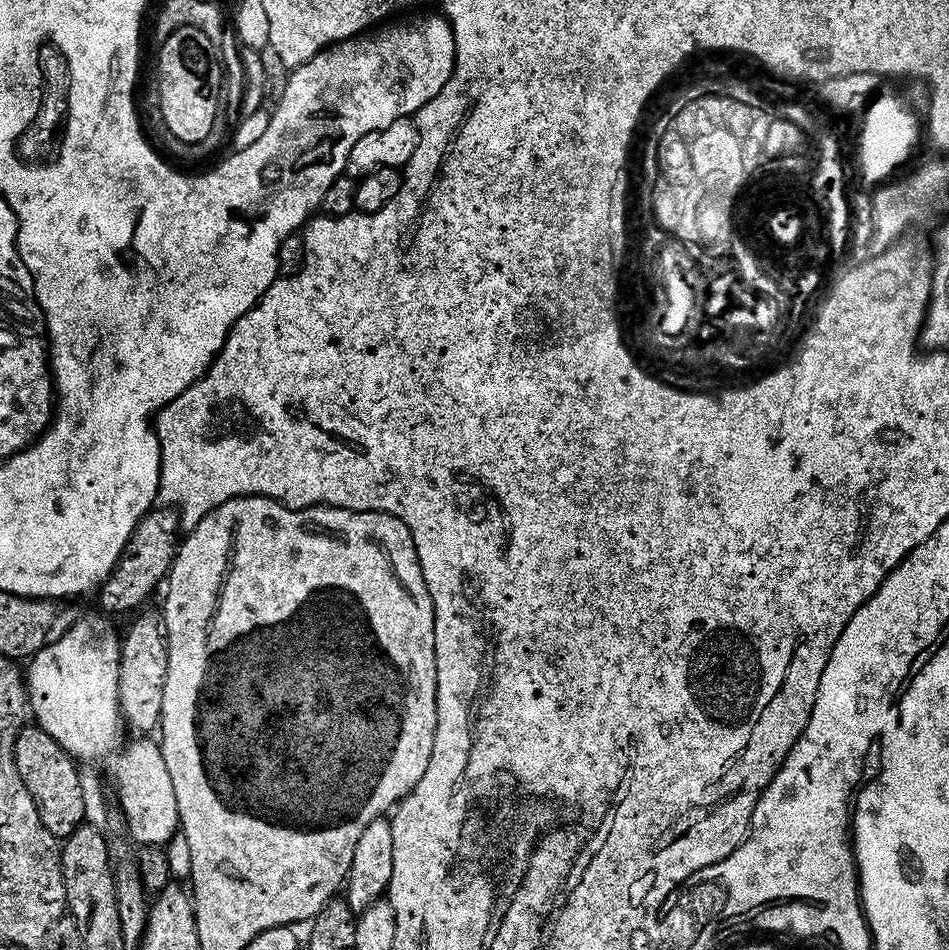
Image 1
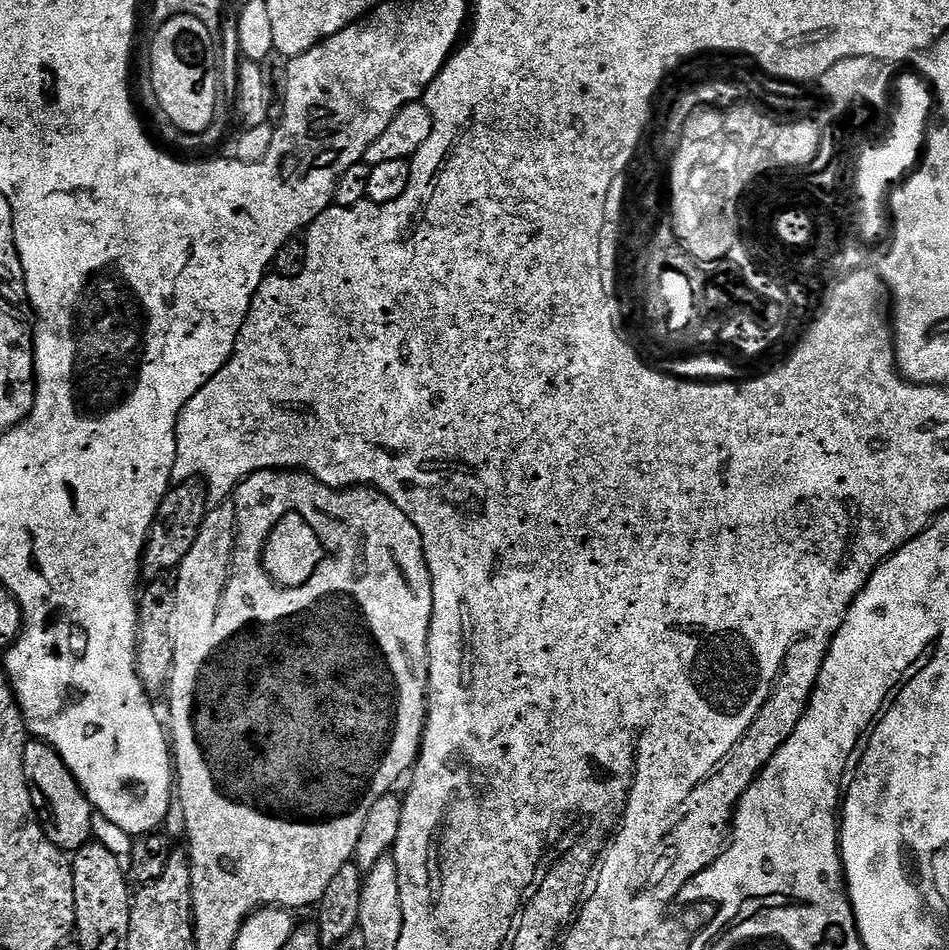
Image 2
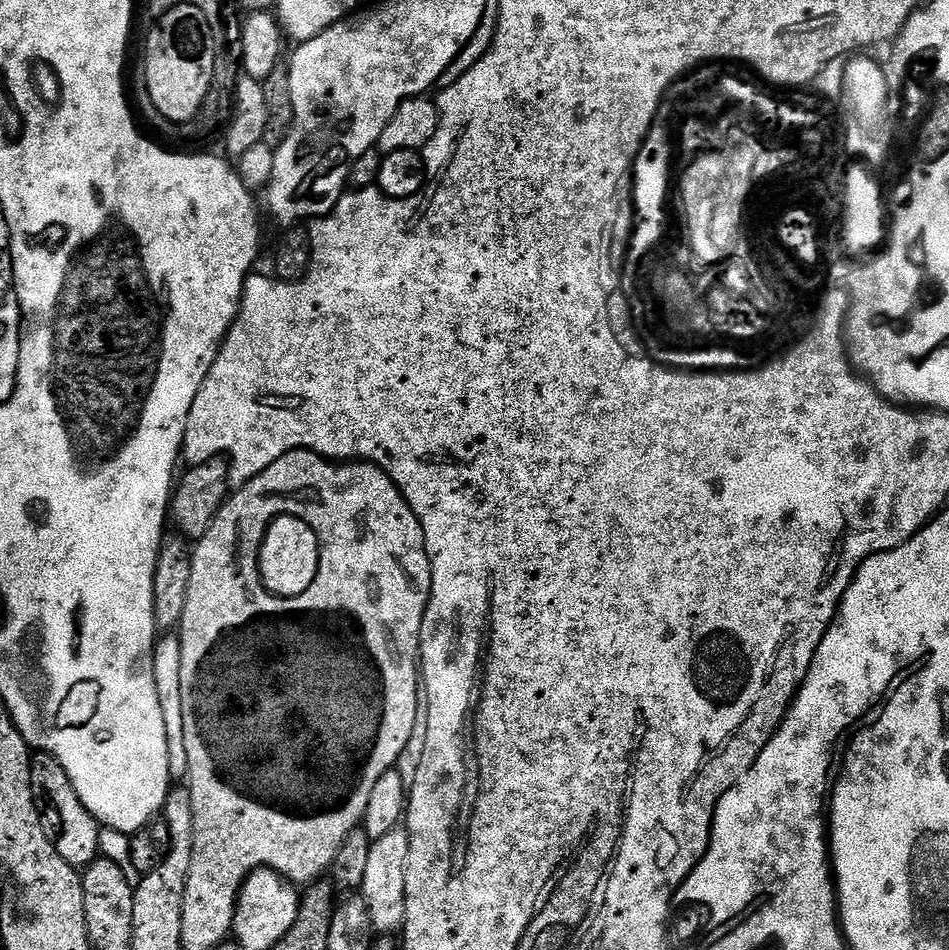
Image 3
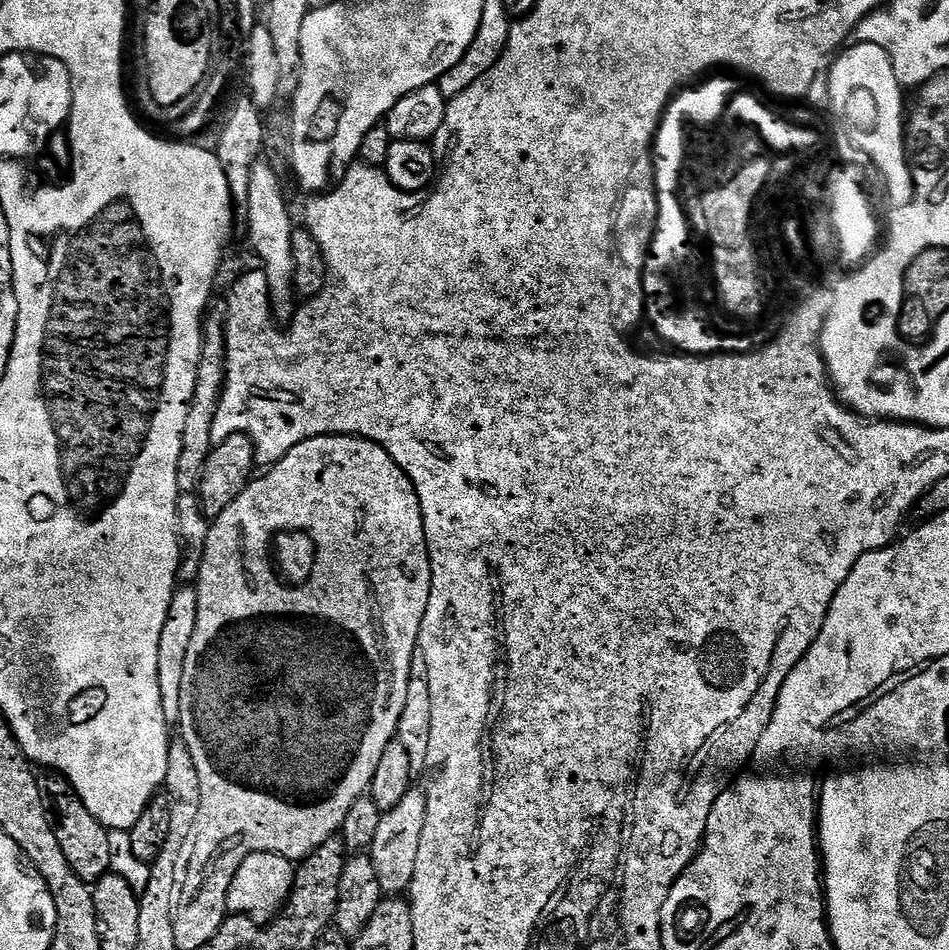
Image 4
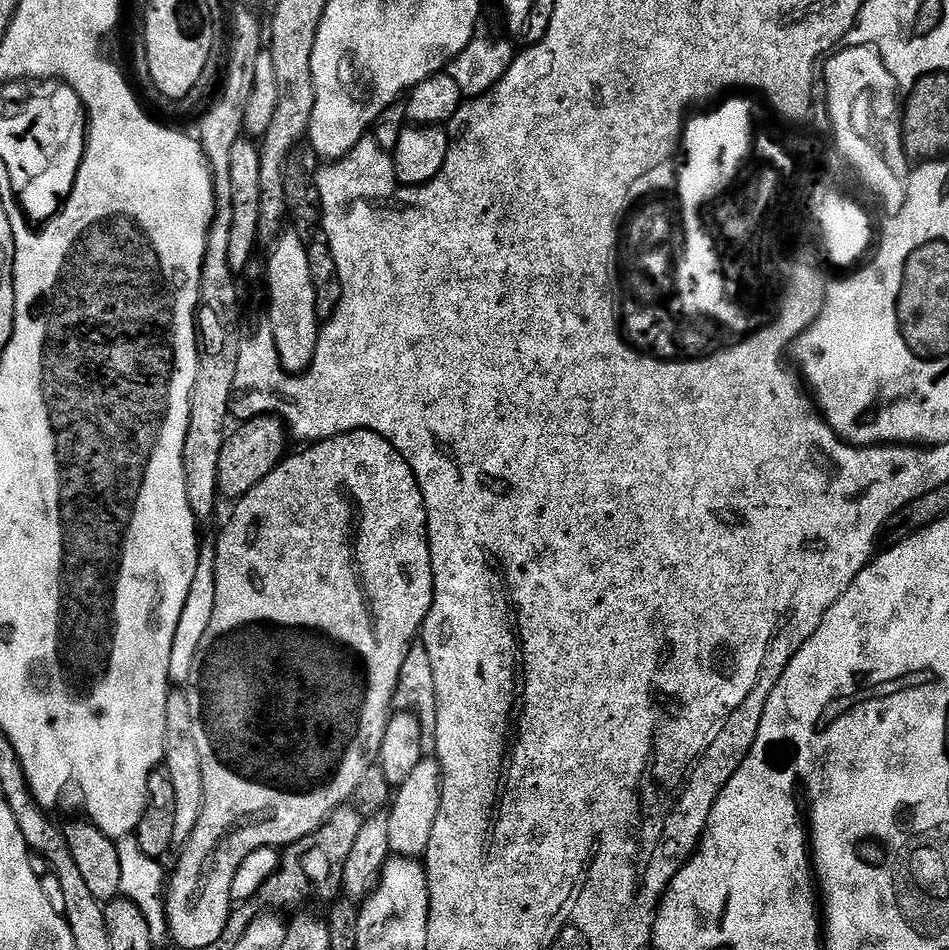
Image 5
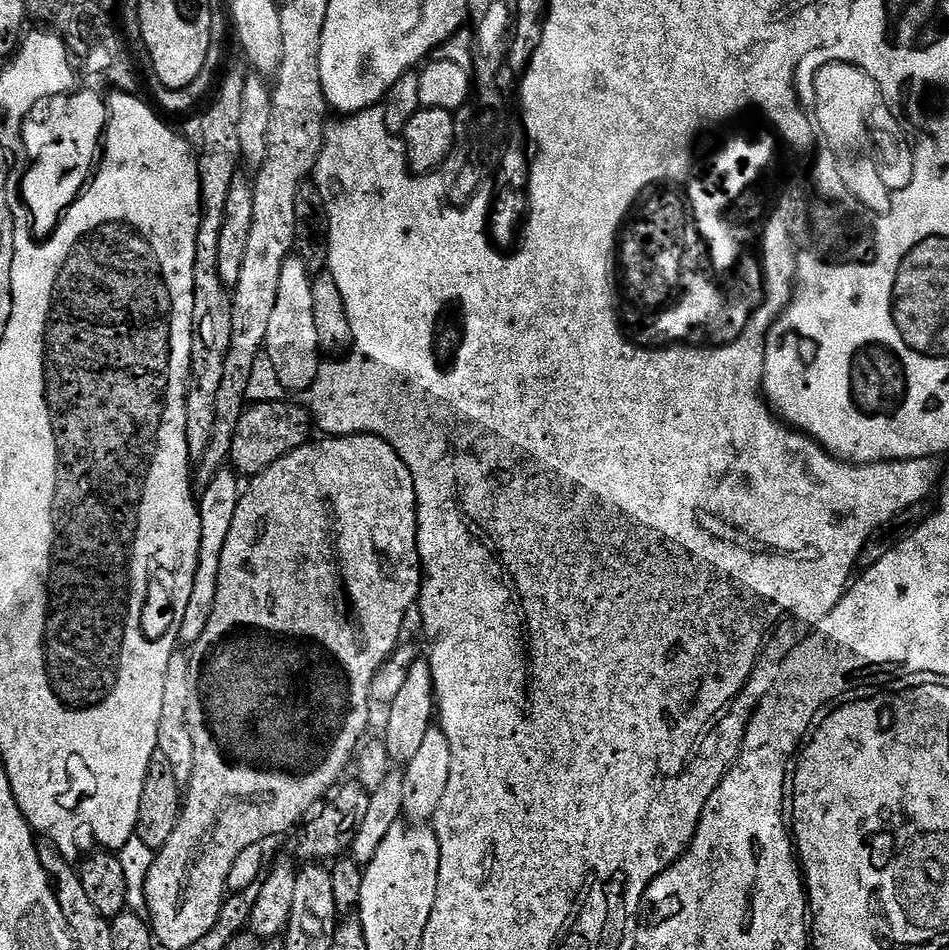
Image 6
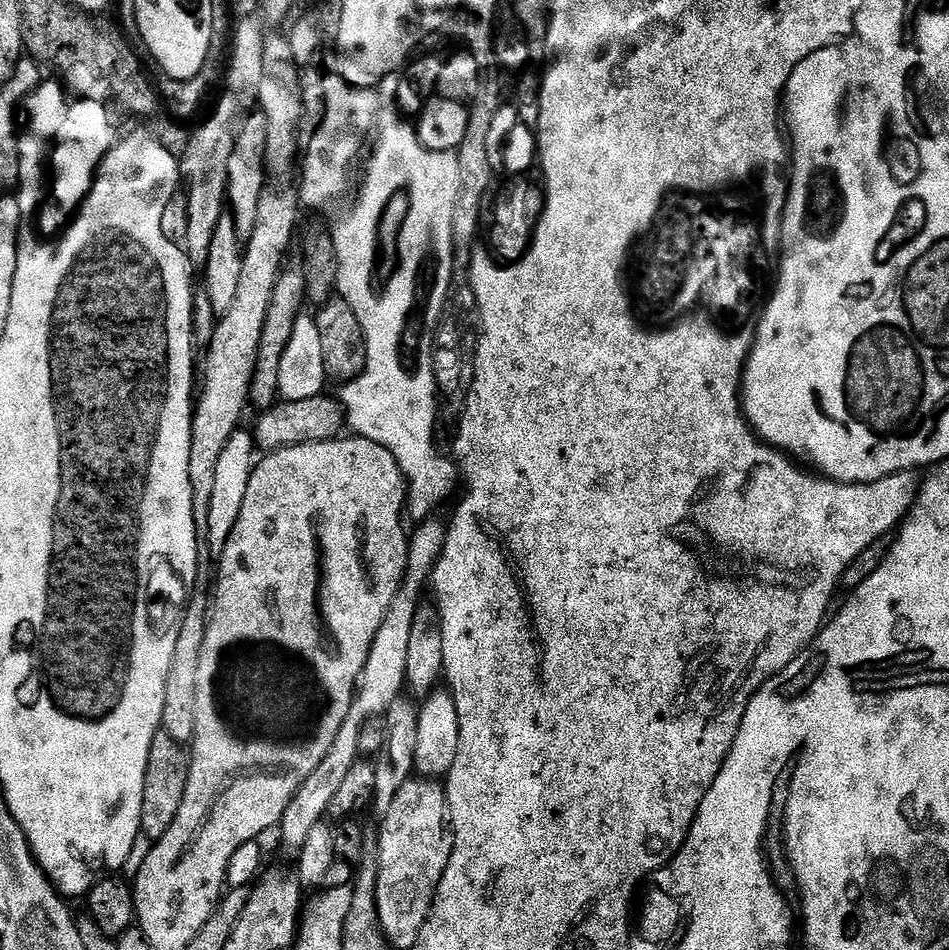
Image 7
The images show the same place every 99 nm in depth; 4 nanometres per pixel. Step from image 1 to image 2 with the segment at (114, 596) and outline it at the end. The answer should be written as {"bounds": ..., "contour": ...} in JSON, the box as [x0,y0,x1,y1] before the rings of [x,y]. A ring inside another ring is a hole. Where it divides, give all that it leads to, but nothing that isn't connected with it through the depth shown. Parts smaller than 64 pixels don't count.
{"bounds":[143,482,209,578],"contour":[[[180,482],[169,487],[156,512],[156,521],[152,523],[152,529],[148,532],[148,540],[144,544],[143,571],[149,577],[156,578],[161,574],[168,574],[164,572],[171,573],[179,569],[186,554],[190,554],[190,546],[194,546],[204,525],[204,517],[209,511],[208,494],[203,483]]]}

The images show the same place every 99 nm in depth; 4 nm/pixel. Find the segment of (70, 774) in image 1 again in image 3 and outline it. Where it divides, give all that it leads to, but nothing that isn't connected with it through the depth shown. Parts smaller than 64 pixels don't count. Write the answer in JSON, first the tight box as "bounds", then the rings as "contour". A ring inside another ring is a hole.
{"bounds":[30,751,102,870],"contour":[[[33,751],[30,786],[34,790],[34,802],[40,808],[42,830],[46,830],[46,838],[50,838],[54,850],[58,850],[58,855],[71,868],[83,870],[90,867],[100,856],[102,825],[94,818],[94,814],[90,814],[90,810],[86,810],[82,798],[78,798],[70,782],[70,774],[66,774],[62,762],[58,762],[58,758],[49,752]]]}

